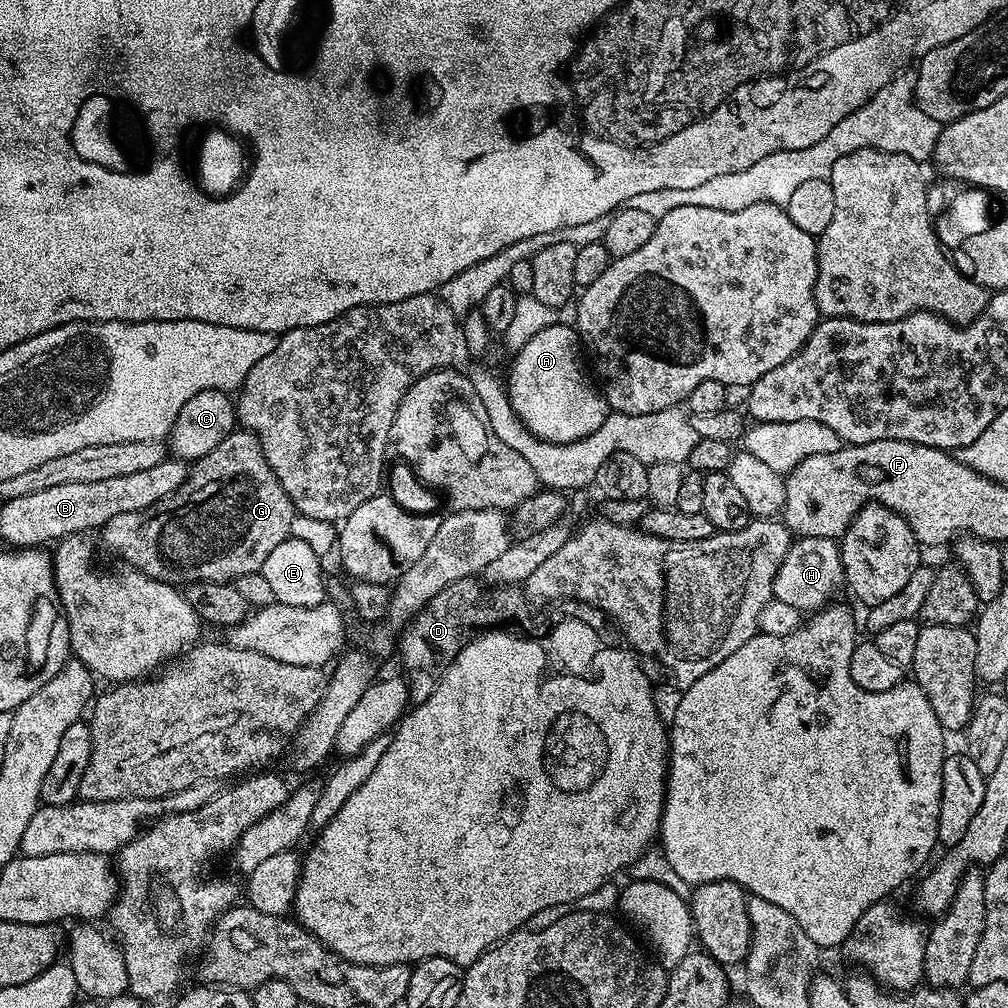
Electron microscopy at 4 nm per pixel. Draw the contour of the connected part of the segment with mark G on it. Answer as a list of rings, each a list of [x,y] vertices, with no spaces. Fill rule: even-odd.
[[[237,430],[218,442],[210,454],[195,461],[182,486],[178,486],[174,494],[162,498],[146,510],[134,510],[118,514],[118,518],[110,518],[110,522],[103,526],[102,535],[109,550],[121,556],[125,565],[155,580],[165,580],[177,586],[198,582],[226,584],[235,582],[243,575],[259,572],[278,542],[292,536],[292,523],[297,515],[292,499],[266,460],[262,442],[253,432]]]

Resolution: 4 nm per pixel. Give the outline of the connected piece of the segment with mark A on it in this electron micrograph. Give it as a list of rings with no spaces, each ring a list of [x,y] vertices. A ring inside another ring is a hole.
[[[557,322],[546,326],[546,330],[538,330],[526,346],[515,349],[513,356],[516,357],[506,377],[508,398],[518,418],[537,439],[550,443],[578,442],[606,421],[610,413],[608,401],[603,391],[592,385],[593,377],[584,373],[580,334],[571,323]]]

